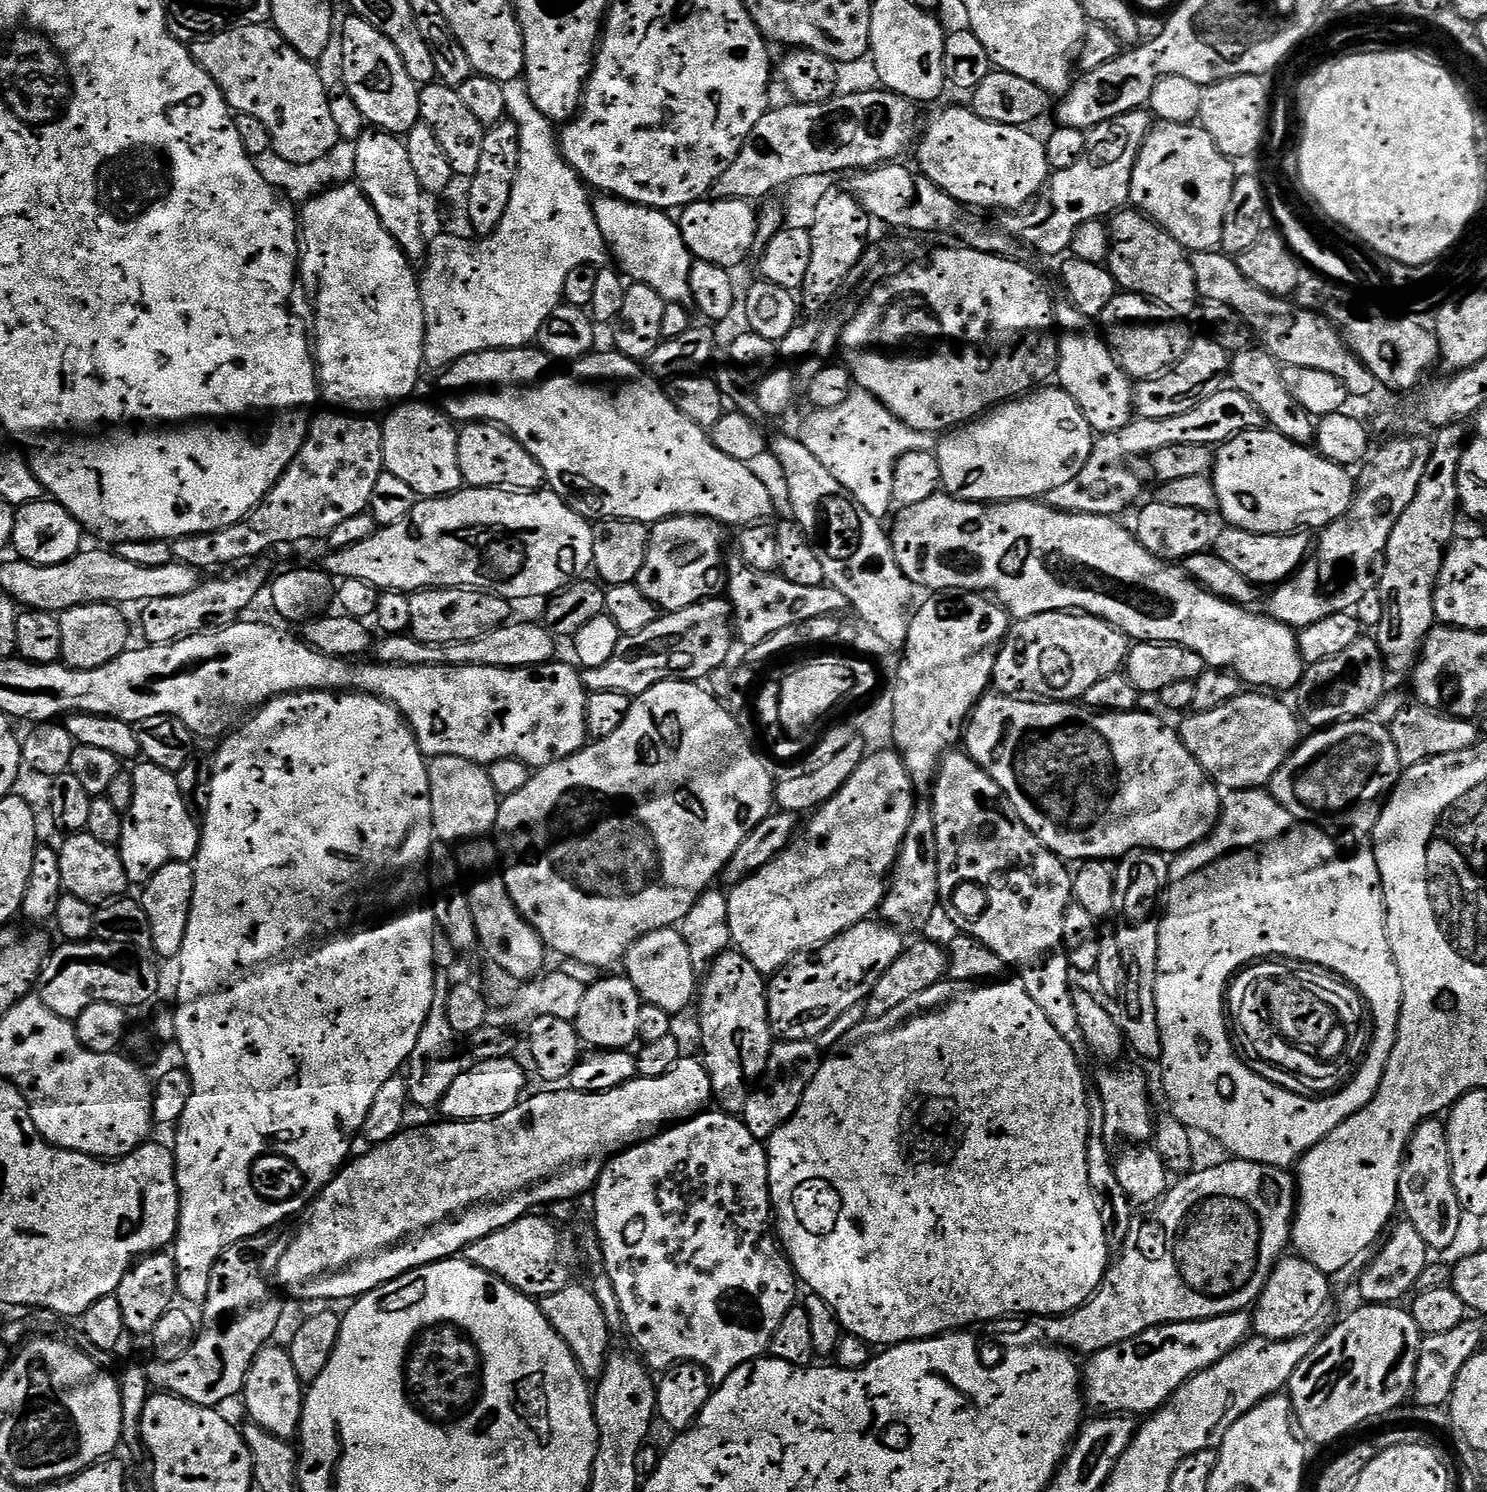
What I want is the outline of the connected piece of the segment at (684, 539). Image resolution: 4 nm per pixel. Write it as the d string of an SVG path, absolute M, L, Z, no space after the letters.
M671 516L651 525L646 562L642 562L636 579L642 594L665 613L709 599L726 576L725 569L720 569L724 560L724 532L725 525L705 516Z

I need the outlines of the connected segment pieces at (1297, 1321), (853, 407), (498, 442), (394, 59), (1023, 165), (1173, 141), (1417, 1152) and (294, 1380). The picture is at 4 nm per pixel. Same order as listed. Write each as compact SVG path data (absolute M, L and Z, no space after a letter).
M1281 1256L1250 1316L1255 1335L1262 1340L1293 1340L1295 1336L1305 1335L1308 1327L1323 1314L1332 1296L1332 1284L1328 1280L1331 1280L1329 1273L1318 1270L1318 1266L1303 1256Z
M863 390L852 391L846 398L846 402L842 402L842 406L822 408L811 414L813 416L806 417L804 425L801 426L800 432L798 431L798 439L804 443L806 450L810 450L810 454L814 454L814 458L818 458L818 462L822 462L822 466L826 466L826 470L830 470L830 474L834 474L834 478L838 478L838 482L842 482L842 486L848 491L849 496L854 497L860 503L862 510L866 510L866 514L883 521L884 515L888 511L891 513L894 508L892 499L894 466L903 456L911 452L932 452L934 448L933 433L919 432L906 426L882 401Z
M468 422L459 429L458 466L465 485L473 488L507 488L535 492L545 487L542 466L515 438L498 424Z
M348 14L344 25L338 28L338 44L340 40L340 72L344 75L342 87L354 98L354 106L362 110L365 121L373 129L393 134L407 134L420 118L420 93L418 85L406 74L406 66L402 66L402 58L398 50L394 50L394 44L390 38L386 38L370 22L366 22L360 16Z
M968 106L942 109L925 128L923 125L915 148L916 160L920 163L918 168L923 176L930 178L934 186L950 194L950 198L954 198L959 204L976 210L1020 208L1040 193L1050 175L1044 140L1041 137L1036 137L1032 130L1018 124L991 124Z
M1163 122L1157 123L1152 131L1148 133L1144 140L1142 150L1136 159L1134 166L1134 174L1130 182L1130 194L1132 195L1131 203L1135 205L1139 211L1144 215L1152 217L1160 227L1164 228L1175 238L1182 247L1189 253L1194 252L1210 252L1219 249L1220 239L1222 238L1222 218L1226 218L1226 206L1230 202L1230 194L1234 190L1234 182L1236 181L1238 172L1234 167L1233 161L1229 157L1224 156L1219 150L1218 146L1214 146L1214 142L1210 138L1210 134L1206 134L1203 128L1197 126L1195 123L1191 124L1165 124Z
M1443 1119L1423 1120L1416 1127L1404 1154L1398 1190L1399 1207L1408 1215L1405 1216L1407 1223L1412 1224L1418 1234L1422 1234L1422 1242L1426 1242L1429 1248L1438 1250L1445 1250L1453 1245L1464 1211L1458 1202L1458 1190L1454 1190L1448 1129Z
M269 1346L256 1355L246 1374L242 1401L251 1423L262 1426L262 1430L270 1430L270 1434L278 1438L291 1441L300 1430L305 1395L305 1385L300 1383L298 1374L294 1374L294 1362L290 1362L287 1347Z

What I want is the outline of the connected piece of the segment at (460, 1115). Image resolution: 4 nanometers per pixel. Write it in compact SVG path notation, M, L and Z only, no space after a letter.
M494 1058L490 1062L476 1062L471 1066L465 1067L452 1082L450 1090L446 1091L445 1098L440 1102L438 1112L444 1116L445 1121L453 1120L493 1120L502 1114L506 1114L506 1110L514 1110L514 1106L518 1106L521 1100L525 1099L526 1091L524 1087L528 1084L528 1076L524 1073L524 1068L519 1064L516 1058Z

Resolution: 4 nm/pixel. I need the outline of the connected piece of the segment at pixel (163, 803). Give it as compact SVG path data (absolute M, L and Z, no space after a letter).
M147 762L137 763L135 767L131 769L134 802L130 802L130 810L124 816L118 851L122 866L126 866L129 885L143 886L170 862L195 861L196 851L200 849L201 825L192 817L190 810L186 810L186 802L182 802L182 790L178 790L173 773Z

